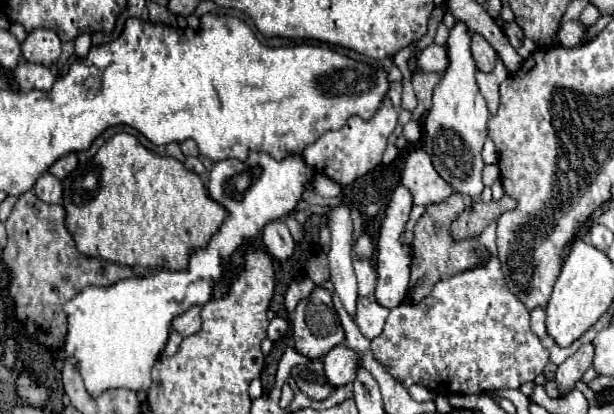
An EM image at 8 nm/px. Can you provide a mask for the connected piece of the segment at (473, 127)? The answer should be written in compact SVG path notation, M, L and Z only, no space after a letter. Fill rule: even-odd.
M456 22L448 36L448 70L434 88L432 108L424 118L424 150L432 158L436 172L450 182L456 192L480 198L482 184L482 146L488 138L488 110L476 84L476 64L470 52L472 34L466 22Z

